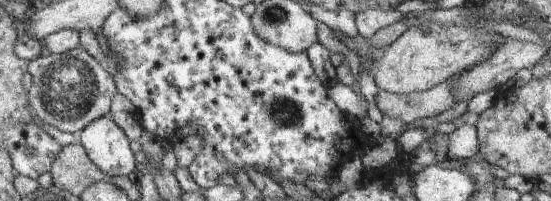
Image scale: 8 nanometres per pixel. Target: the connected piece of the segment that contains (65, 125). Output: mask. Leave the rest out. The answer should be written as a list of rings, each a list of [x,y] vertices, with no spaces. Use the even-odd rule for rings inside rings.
[[[77,48],[57,56],[38,56],[30,63],[32,77],[31,104],[33,113],[58,130],[81,132],[102,117],[109,116],[113,100],[119,93],[115,77],[112,77],[90,53]]]

